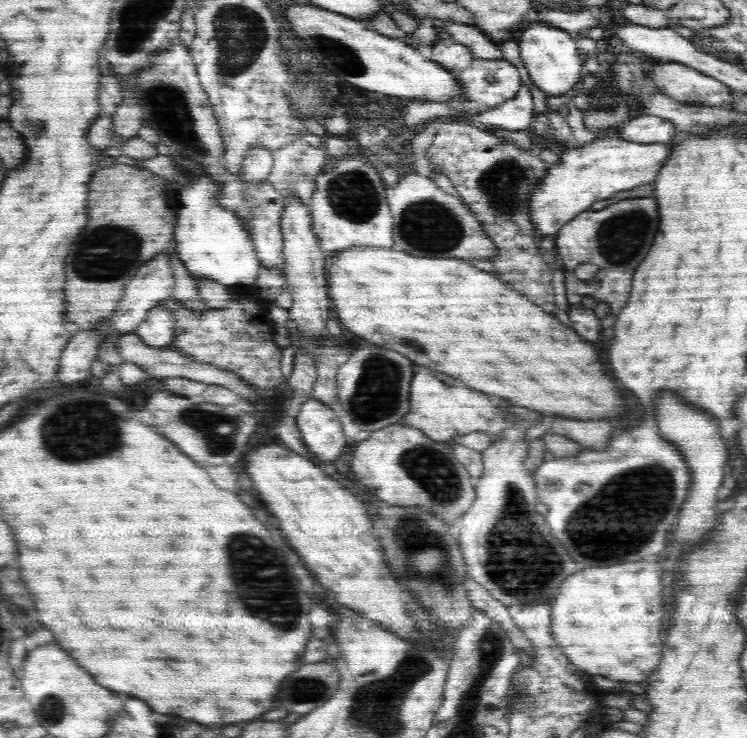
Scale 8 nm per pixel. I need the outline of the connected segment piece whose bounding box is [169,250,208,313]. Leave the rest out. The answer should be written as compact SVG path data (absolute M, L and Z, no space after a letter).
M178 253L169 256L170 273L174 276L175 286L173 290L174 298L178 299L184 307L192 311L203 311L207 306L200 294L199 284L190 275L186 265L182 263Z

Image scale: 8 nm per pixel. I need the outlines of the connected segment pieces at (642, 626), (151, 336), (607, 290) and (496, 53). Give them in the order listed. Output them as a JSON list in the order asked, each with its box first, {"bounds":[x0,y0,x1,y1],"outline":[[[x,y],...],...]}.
[{"bounds":[552,562,664,682],"outline":[[[628,562],[608,568],[586,568],[566,578],[552,604],[552,636],[564,648],[570,662],[587,674],[600,674],[618,682],[643,682],[650,679],[662,658],[664,618],[664,566]]]},{"bounds":[134,301,174,348],"outline":[[[161,301],[154,304],[134,333],[152,348],[167,348],[174,336],[174,317],[171,310],[161,306]]]},{"bounds":[553,198,660,314],"outline":[[[632,198],[620,200],[604,210],[580,212],[567,222],[553,238],[556,250],[562,258],[563,269],[572,273],[579,264],[590,263],[600,268],[598,276],[592,281],[575,278],[565,280],[570,304],[580,304],[585,296],[592,296],[610,306],[612,314],[618,314],[624,308],[630,290],[632,290],[632,272],[636,272],[640,260],[652,248],[652,240],[656,236],[656,228],[660,226],[660,214],[656,212],[656,200],[652,198]]]},{"bounds":[443,21,503,60],"outline":[[[445,21],[445,25],[443,30],[447,32],[447,37],[467,46],[470,51],[472,51],[472,55],[474,57],[478,57],[478,59],[484,60],[496,60],[496,59],[503,59],[502,58],[502,51],[498,49],[500,43],[489,38],[486,34],[484,34],[481,29],[476,27],[474,24],[467,25],[464,23],[456,22],[456,21]]]}]

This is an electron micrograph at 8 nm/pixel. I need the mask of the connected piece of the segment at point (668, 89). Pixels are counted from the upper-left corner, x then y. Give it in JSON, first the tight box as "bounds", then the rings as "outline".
{"bounds":[647,61,728,106],"outline":[[[663,61],[650,70],[647,62],[647,78],[657,84],[658,92],[687,104],[720,106],[728,100],[724,83],[682,63]]]}

